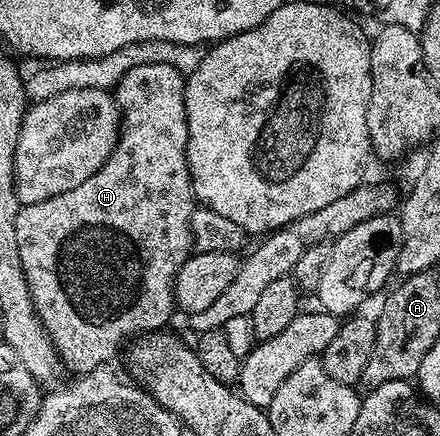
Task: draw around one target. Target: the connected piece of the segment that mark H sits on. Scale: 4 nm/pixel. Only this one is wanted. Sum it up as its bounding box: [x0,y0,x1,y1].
[16,62,196,374]

